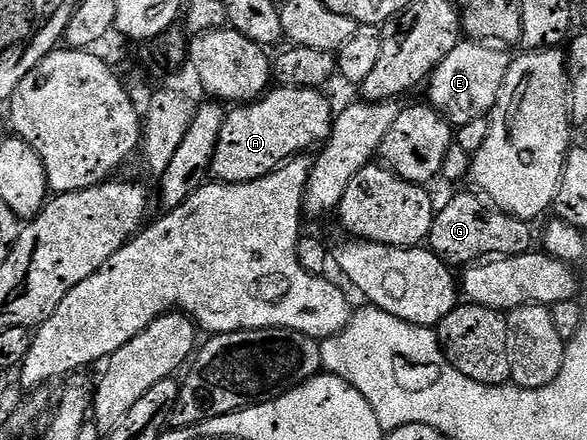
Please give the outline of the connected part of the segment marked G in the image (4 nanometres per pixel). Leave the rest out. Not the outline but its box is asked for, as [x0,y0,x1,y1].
[429,194,535,269]

